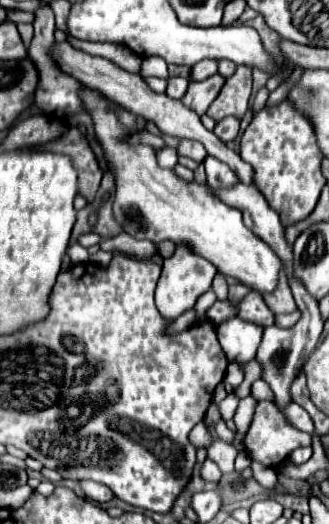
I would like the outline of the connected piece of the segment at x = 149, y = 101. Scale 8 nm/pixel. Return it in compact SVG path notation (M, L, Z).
M59 43L57 45L57 51L55 51L55 59L57 63L61 63L61 69L67 71L69 75L73 75L75 79L79 79L81 83L85 83L87 87L91 89L99 89L107 99L115 101L115 103L121 103L127 111L133 111L135 115L147 119L147 121L153 121L161 133L167 133L167 135L173 135L173 137L179 137L179 139L193 139L193 141L199 141L203 143L203 147L207 149L209 155L221 159L223 163L227 163L235 175L239 177L241 183L245 185L253 185L253 167L249 163L245 163L241 159L239 153L235 153L233 149L229 149L225 143L221 143L211 131L207 131L199 119L199 115L191 109L187 109L181 101L177 99L171 99L169 95L165 93L153 93L147 83L141 79L141 75L137 73L129 73L129 71L123 71L121 67L113 65L109 59L103 59L103 57L95 57L95 55L89 55L85 51L79 51L75 47L71 47L69 43Z

